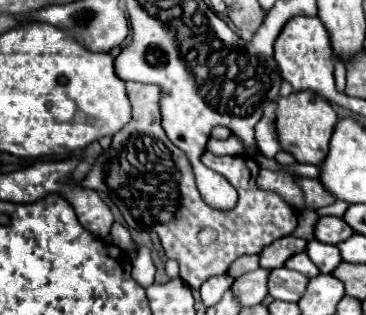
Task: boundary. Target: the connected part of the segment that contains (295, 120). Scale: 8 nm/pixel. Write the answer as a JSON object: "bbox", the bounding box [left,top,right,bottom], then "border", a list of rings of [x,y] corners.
{"bbox":[276,91,338,165],"border":[[[298,91],[298,93],[278,99],[276,115],[278,115],[276,129],[278,129],[282,149],[292,153],[298,163],[322,165],[324,157],[328,155],[330,135],[334,131],[334,125],[338,123],[338,115],[334,107],[330,105],[330,101],[320,97],[314,91]]]}

